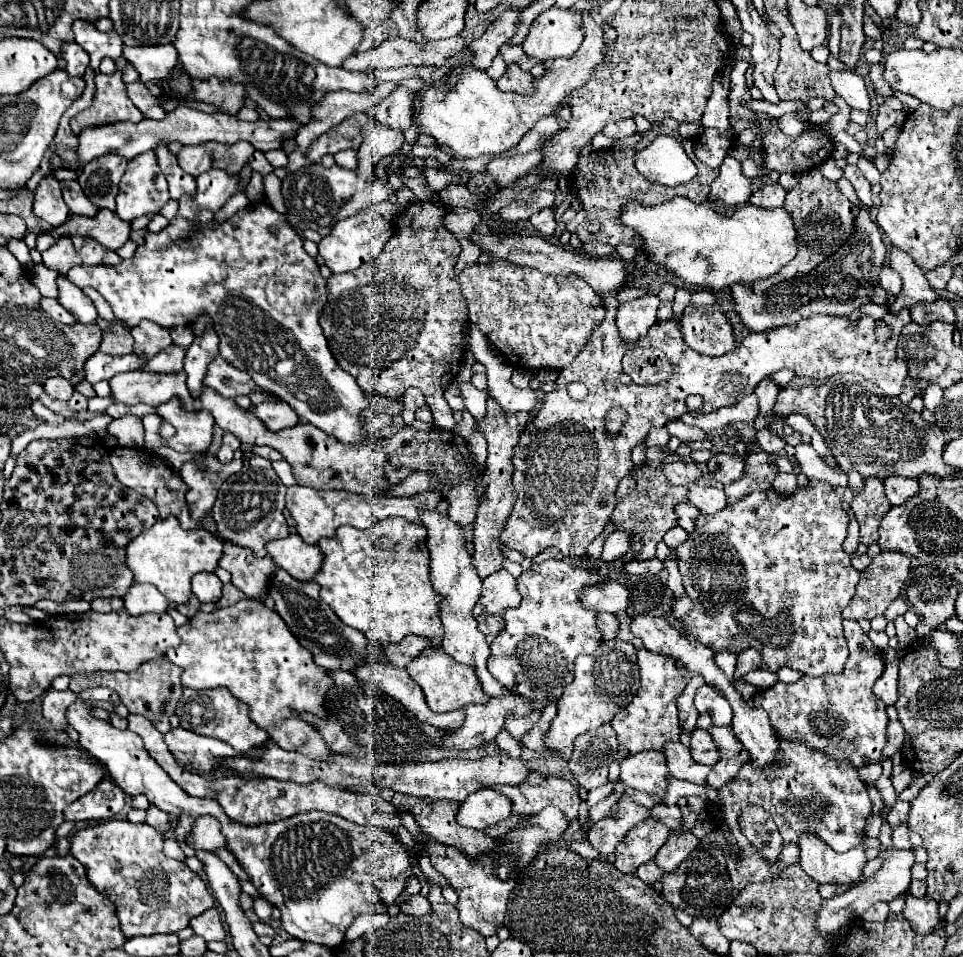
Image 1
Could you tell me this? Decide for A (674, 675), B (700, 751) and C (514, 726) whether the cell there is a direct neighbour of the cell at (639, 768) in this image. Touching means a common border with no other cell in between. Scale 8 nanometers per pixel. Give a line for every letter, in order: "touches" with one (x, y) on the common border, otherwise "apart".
A: touches (646, 750)
B: apart
C: apart

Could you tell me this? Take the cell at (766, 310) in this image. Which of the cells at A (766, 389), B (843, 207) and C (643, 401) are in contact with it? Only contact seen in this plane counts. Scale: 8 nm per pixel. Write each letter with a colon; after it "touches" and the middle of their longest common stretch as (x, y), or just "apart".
A: apart
B: touches (815, 266)
C: touches (800, 320)

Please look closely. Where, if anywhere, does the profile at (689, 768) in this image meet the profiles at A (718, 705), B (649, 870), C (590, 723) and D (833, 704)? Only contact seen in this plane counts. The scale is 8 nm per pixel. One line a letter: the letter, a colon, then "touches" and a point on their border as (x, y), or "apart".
A: apart
B: apart
C: apart
D: apart

